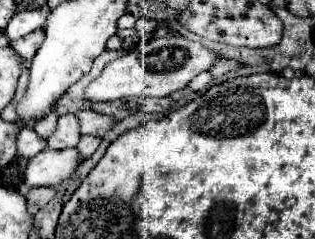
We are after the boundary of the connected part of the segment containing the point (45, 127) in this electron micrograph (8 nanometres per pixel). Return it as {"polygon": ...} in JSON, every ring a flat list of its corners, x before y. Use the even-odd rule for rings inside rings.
{"polygon":[[51,111,49,115,45,115,43,119,39,119,39,121,35,123,35,131,39,131,39,135,41,135,43,139,47,139,47,137,55,131,57,119,59,119,59,115,57,115,55,111]]}

